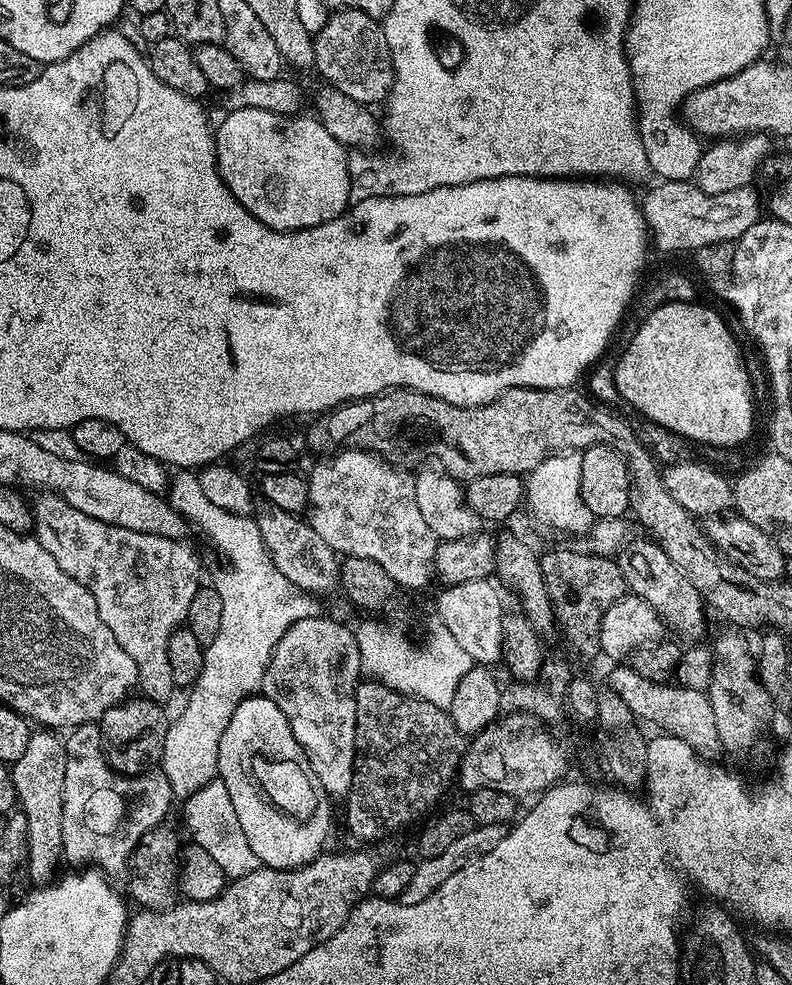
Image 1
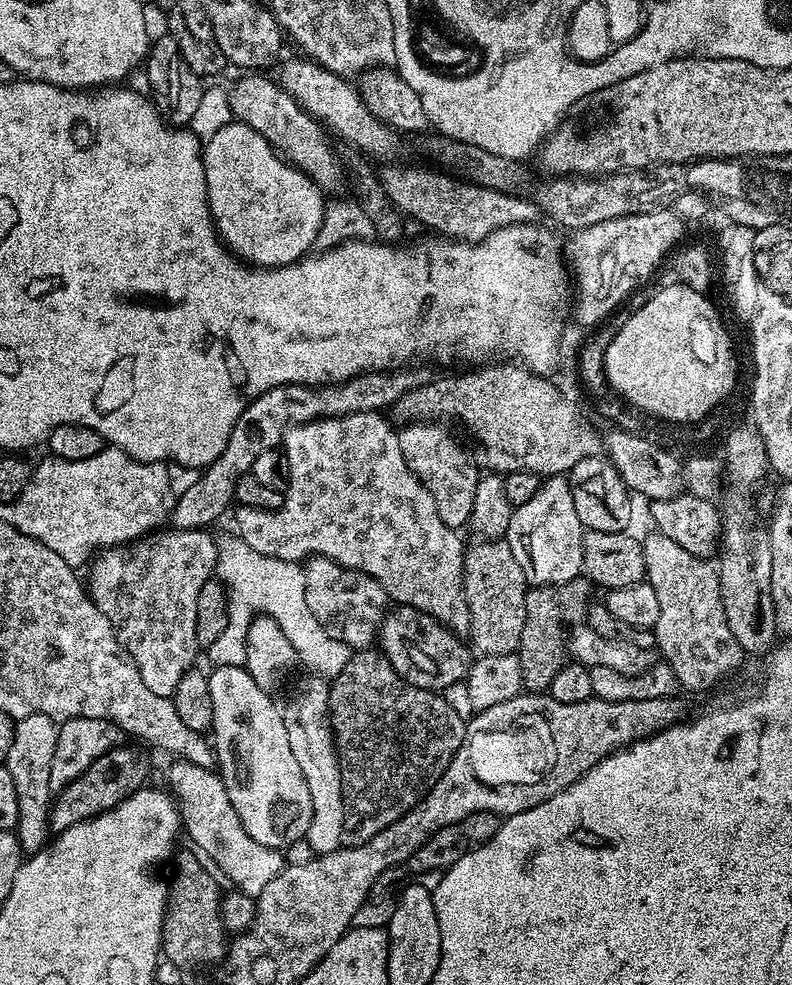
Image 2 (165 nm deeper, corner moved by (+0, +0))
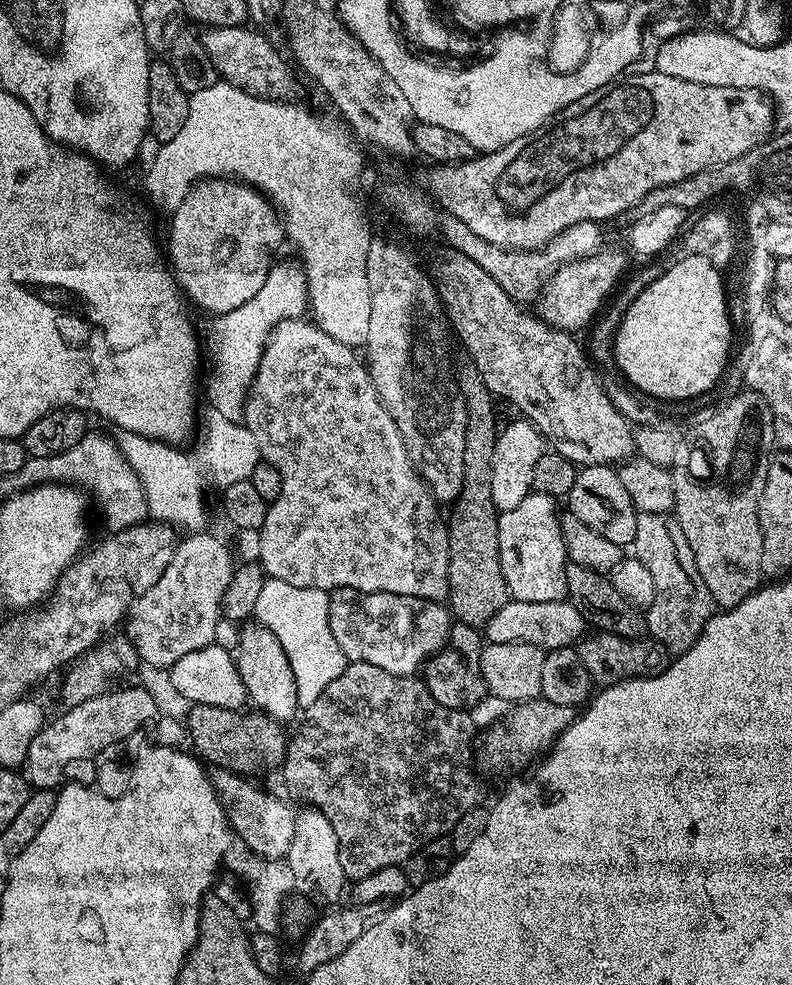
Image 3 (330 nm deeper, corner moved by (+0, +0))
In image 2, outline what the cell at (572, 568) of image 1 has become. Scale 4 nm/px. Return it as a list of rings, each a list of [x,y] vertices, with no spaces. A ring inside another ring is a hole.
[[[587,578],[551,584],[545,588],[529,587],[526,594],[526,626],[522,626],[518,649],[522,662],[522,682],[529,693],[547,693],[548,687],[554,682],[554,674],[558,674],[558,670],[566,663],[566,629],[579,625],[587,617],[593,599],[592,591],[594,585]]]

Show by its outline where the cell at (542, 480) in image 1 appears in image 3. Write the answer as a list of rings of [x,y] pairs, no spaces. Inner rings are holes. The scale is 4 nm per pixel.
[[[531,491],[514,510],[499,513],[498,554],[509,597],[522,602],[554,602],[568,595],[565,564],[569,563],[560,529],[557,497]]]

